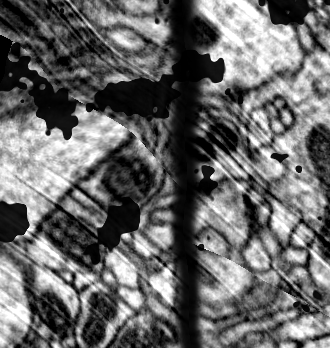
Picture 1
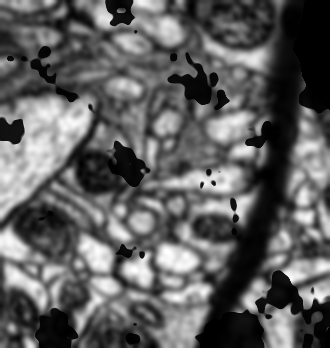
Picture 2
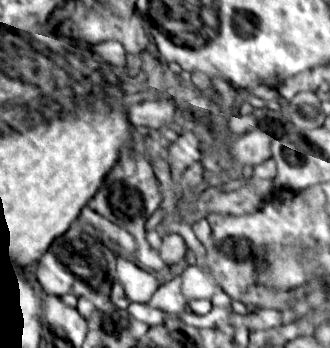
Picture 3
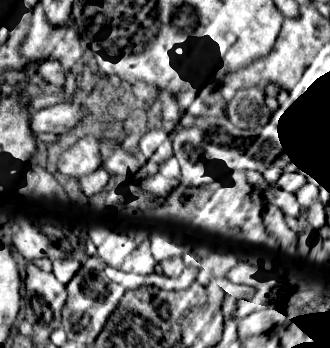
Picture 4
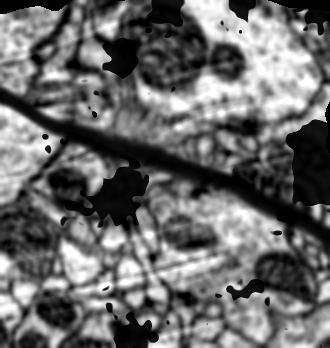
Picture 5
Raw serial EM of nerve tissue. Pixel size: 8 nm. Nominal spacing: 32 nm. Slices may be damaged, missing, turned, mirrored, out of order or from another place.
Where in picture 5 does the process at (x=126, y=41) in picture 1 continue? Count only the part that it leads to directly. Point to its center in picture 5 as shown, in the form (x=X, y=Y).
(x=97, y=101)

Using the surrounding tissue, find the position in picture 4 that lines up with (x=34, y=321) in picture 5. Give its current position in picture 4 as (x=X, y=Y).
(x=78, y=298)

